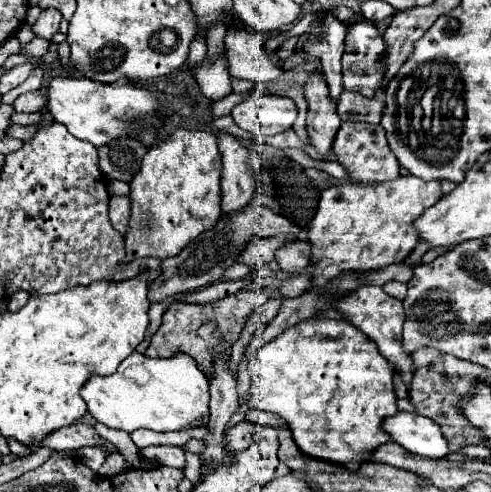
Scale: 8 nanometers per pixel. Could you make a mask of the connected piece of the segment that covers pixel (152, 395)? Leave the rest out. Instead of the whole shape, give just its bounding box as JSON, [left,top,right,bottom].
[80,352,208,432]

